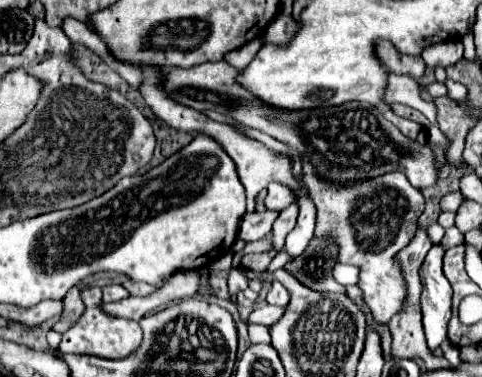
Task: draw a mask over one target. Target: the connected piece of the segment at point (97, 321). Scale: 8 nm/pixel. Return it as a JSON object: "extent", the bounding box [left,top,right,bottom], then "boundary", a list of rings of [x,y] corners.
{"extent":[59,286,141,358],"boundary":[[[97,286],[85,288],[81,292],[81,298],[85,302],[85,312],[77,320],[77,324],[63,334],[61,344],[59,344],[61,354],[91,354],[91,356],[101,356],[101,358],[125,358],[125,354],[131,354],[139,346],[139,342],[141,342],[139,322],[107,316],[99,308],[101,288],[97,288]]]}

